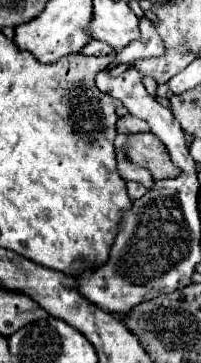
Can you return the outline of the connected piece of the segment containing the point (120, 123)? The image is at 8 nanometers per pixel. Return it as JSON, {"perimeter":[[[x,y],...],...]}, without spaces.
{"perimeter":[[[123,116],[117,120],[117,132],[119,134],[135,134],[135,132],[149,132],[149,124],[143,122],[141,118],[133,116]]]}

